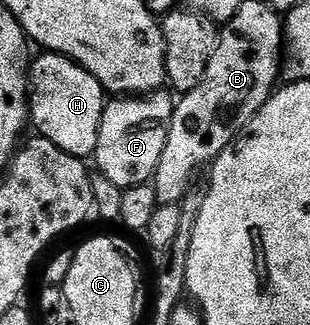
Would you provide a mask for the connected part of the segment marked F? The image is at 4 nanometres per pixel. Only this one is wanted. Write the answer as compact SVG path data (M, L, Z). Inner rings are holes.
M166 92L118 96L106 103L92 162L97 173L108 176L108 180L122 191L150 182L154 177L168 140L168 128L176 105L175 99L169 96Z

